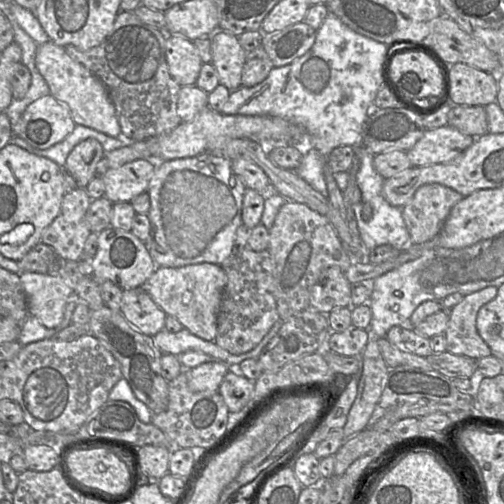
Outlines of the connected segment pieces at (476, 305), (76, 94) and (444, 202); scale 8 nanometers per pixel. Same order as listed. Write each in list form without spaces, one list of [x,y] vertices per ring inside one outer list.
[[[490,286],[464,296],[448,311],[448,324],[443,333],[446,339],[446,351],[471,359],[488,357],[489,346],[479,335],[476,328],[477,314],[480,308],[493,300],[498,288]]]
[[[50,40],[38,45],[35,64],[49,86],[50,95],[69,109],[76,125],[92,128],[110,137],[122,137],[116,111],[105,85],[82,64],[71,59],[64,47]]]
[[[441,184],[421,186],[402,208],[410,244],[432,240],[441,231],[453,206],[463,198],[457,191]]]

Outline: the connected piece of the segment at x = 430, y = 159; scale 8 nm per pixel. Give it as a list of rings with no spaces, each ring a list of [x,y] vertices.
[[[445,125],[435,129],[427,129],[406,153],[412,167],[442,164],[459,157],[473,144],[474,140],[474,137]]]

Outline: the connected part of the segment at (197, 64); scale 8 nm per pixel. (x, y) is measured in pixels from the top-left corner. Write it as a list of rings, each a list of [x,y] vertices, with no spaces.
[[[167,35],[165,55],[170,75],[181,87],[196,84],[203,62],[192,41]]]

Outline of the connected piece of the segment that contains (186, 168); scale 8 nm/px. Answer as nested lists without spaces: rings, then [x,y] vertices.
[[[203,152],[194,157],[158,161],[147,190],[151,202],[150,209],[147,213],[151,223],[151,232],[149,238],[145,241],[147,250],[156,267],[182,267],[204,262],[223,265],[232,255],[237,229],[243,223],[242,205],[246,189],[247,187],[241,177],[233,172],[231,159],[217,152]]]

